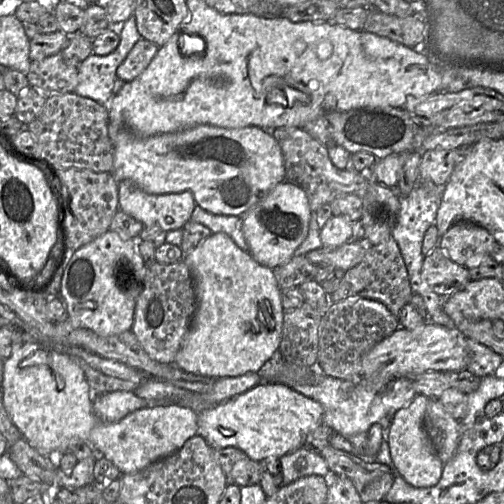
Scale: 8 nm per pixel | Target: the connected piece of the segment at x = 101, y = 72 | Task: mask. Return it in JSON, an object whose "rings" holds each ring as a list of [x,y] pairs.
{"rings":[[[134,15],[117,28],[120,37],[117,48],[106,56],[90,54],[81,62],[78,66],[78,84],[73,93],[108,105],[114,96],[116,70],[135,43],[141,39]]]}

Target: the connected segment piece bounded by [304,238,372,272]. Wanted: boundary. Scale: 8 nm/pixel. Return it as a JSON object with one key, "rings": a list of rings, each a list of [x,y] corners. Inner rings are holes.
{"rings":[[[366,238],[349,241],[339,248],[321,247],[304,255],[313,264],[330,264],[345,272],[359,264],[372,246]]]}

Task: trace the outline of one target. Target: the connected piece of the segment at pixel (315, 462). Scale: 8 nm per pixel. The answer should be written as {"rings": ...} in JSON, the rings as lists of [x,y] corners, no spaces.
{"rings":[[[303,448],[280,457],[280,464],[282,485],[288,485],[301,477],[310,475],[328,478],[331,472],[321,454]]]}

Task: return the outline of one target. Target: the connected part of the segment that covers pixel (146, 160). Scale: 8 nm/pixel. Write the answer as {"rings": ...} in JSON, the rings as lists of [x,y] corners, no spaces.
{"rings":[[[200,124],[150,137],[120,131],[114,141],[113,175],[119,181],[130,181],[149,194],[191,192],[196,205],[216,215],[242,216],[262,201],[279,183],[285,181],[283,153],[270,131],[257,126],[222,128]]]}

